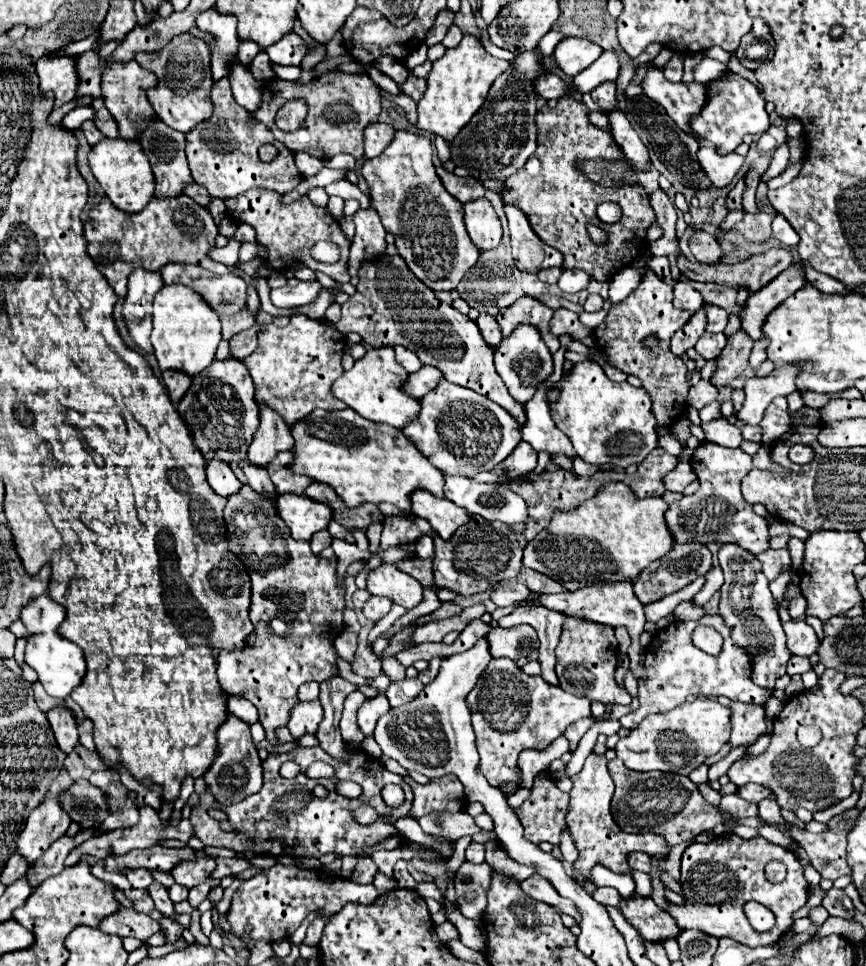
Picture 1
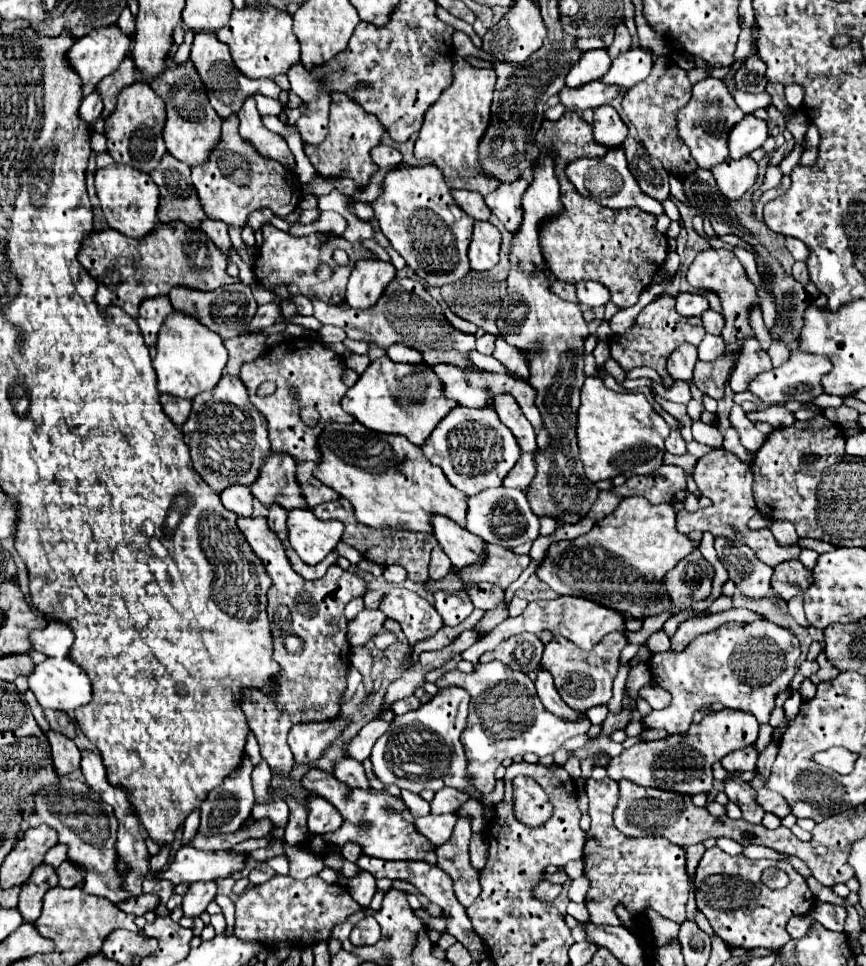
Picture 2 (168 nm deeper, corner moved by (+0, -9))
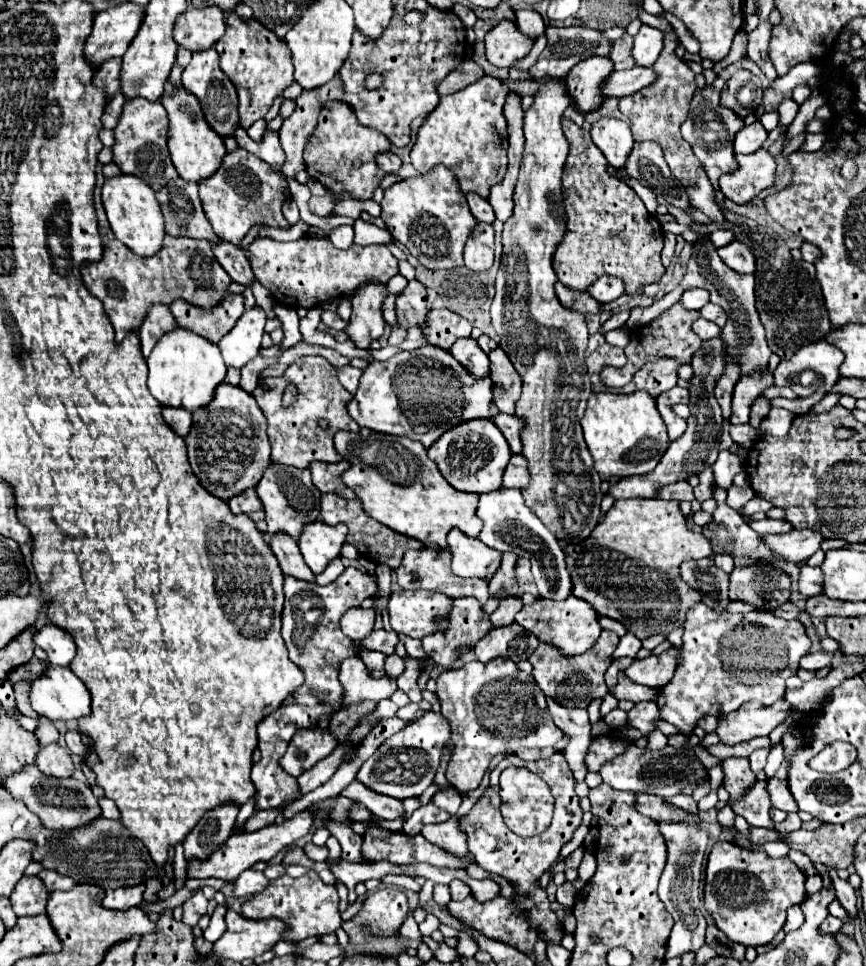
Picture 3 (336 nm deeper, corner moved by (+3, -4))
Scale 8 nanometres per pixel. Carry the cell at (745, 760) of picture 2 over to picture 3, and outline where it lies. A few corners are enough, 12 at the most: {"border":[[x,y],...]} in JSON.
{"border":[[726,758],[724,788],[732,800],[756,782],[748,758]]}

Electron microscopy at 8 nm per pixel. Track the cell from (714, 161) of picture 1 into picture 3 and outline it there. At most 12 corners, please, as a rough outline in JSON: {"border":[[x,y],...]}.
{"border":[[768,150],[736,154],[740,168],[720,176],[736,204],[774,186],[776,160]]}

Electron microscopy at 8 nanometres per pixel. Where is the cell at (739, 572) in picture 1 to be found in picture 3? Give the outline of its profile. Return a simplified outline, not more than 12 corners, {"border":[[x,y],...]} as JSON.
{"border":[[714,486],[716,510],[702,528],[716,554],[752,562],[758,534]]}

